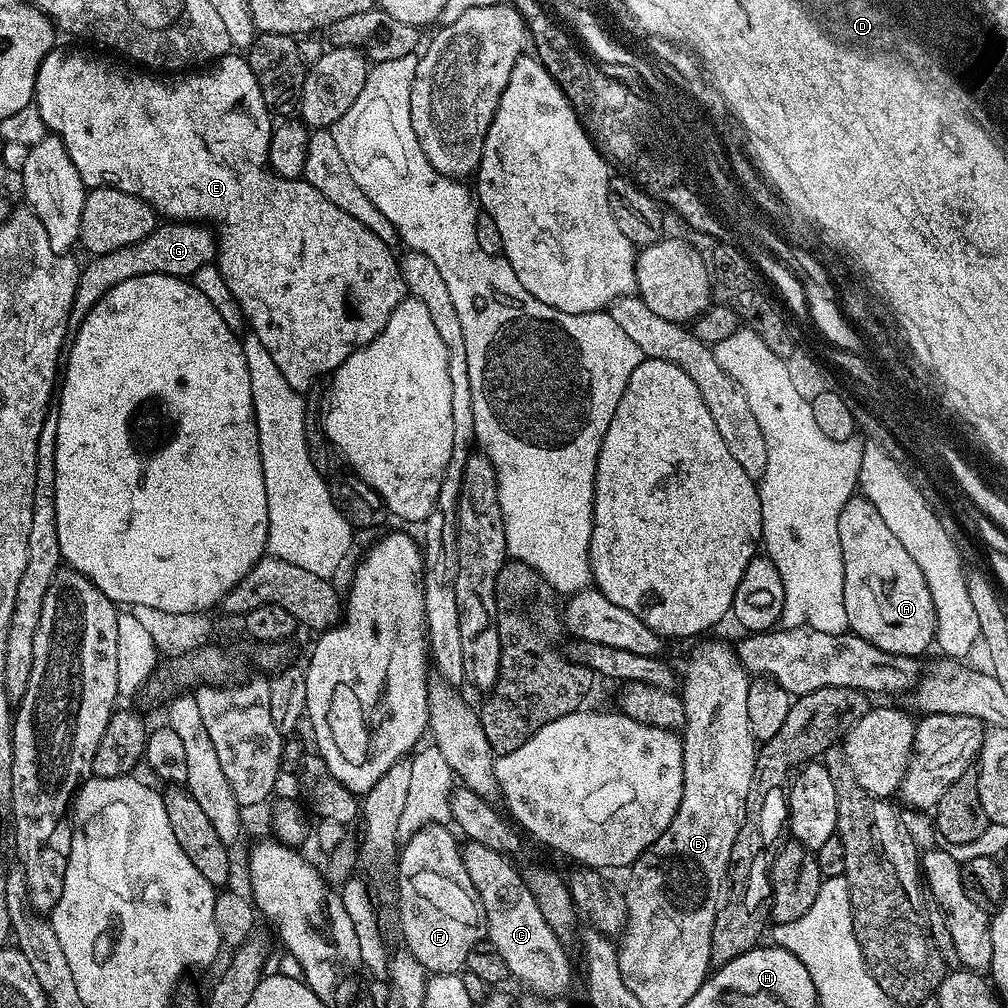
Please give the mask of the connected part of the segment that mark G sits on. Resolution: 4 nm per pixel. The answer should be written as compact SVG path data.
M168 222L157 227L142 242L126 246L105 256L89 259L80 269L80 281L74 306L72 307L72 320L79 322L103 296L114 286L126 282L135 276L149 276L162 274L163 276L179 276L192 278L199 268L213 263L216 254L216 245L213 235L205 227L190 223Z

